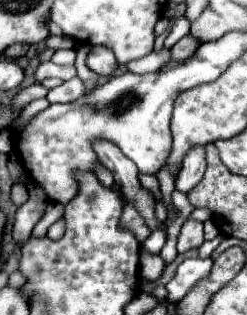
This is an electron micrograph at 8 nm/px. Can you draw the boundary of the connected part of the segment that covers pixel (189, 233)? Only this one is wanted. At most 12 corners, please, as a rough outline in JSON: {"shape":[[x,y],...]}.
{"shape":[[186,220],[178,236],[178,252],[184,254],[204,242],[204,226]]}

